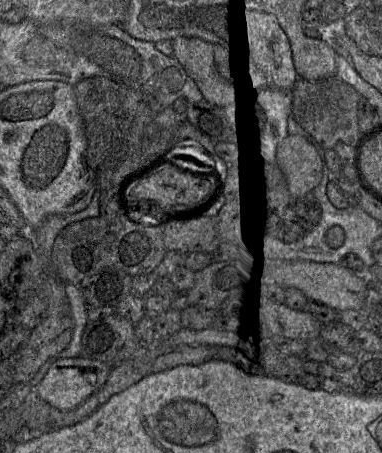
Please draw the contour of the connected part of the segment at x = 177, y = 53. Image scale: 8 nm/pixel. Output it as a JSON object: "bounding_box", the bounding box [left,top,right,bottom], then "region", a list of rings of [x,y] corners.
{"bounding_box":[171,37,238,108],"region":[[[177,37],[171,43],[175,65],[200,91],[204,100],[218,108],[226,107],[236,100],[238,90],[215,71],[211,54],[214,46],[185,37]]]}

